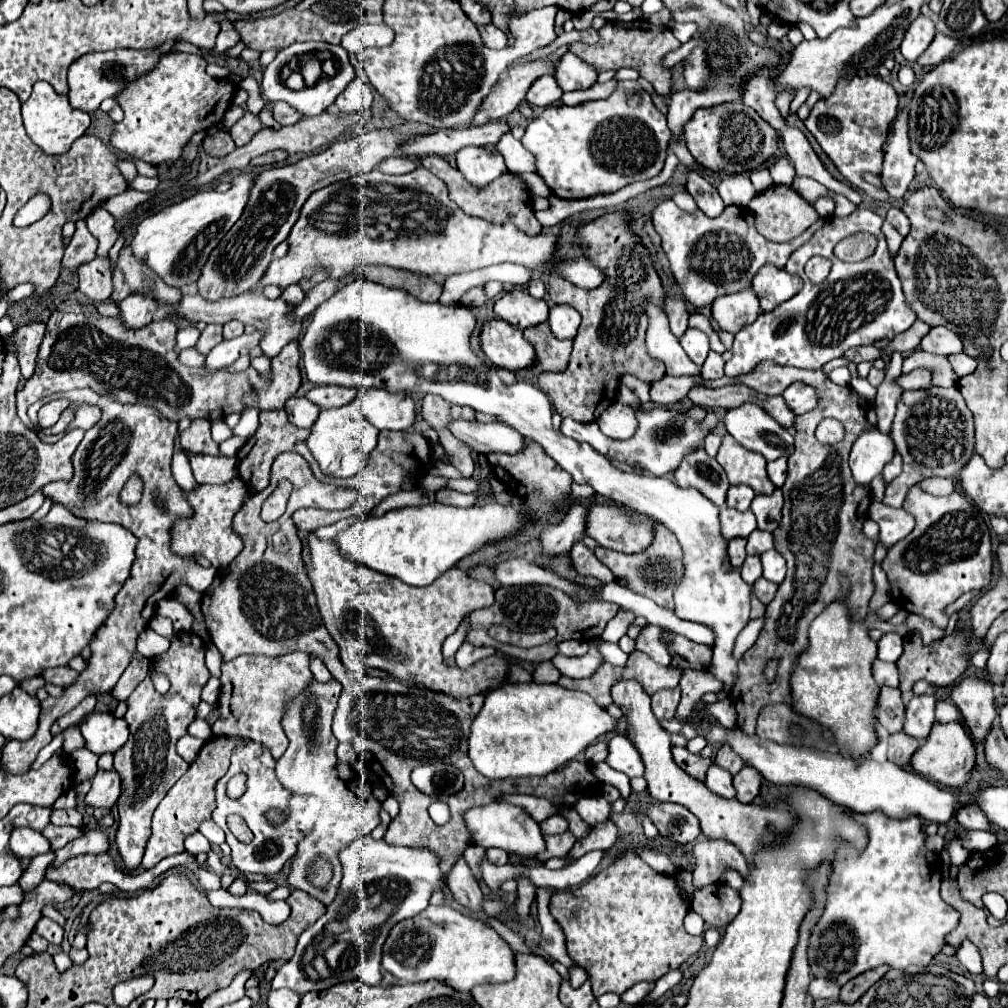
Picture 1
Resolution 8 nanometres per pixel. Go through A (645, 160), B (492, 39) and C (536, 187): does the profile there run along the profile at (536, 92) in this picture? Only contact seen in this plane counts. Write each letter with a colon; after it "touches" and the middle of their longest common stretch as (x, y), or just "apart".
A: touches (548, 106)
B: apart
C: apart

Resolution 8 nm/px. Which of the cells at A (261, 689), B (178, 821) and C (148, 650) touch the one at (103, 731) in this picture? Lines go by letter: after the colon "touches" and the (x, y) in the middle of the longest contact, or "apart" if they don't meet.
A: apart
B: apart
C: apart

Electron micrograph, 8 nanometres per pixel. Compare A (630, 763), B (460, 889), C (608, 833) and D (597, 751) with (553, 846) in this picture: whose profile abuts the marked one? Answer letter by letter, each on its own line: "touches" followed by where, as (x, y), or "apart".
A: apart
B: apart
C: touches (571, 848)
D: apart

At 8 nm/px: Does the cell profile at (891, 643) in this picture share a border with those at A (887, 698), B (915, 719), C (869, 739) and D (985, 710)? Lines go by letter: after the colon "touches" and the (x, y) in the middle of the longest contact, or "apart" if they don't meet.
A: apart
B: apart
C: touches (876, 649)
D: apart

